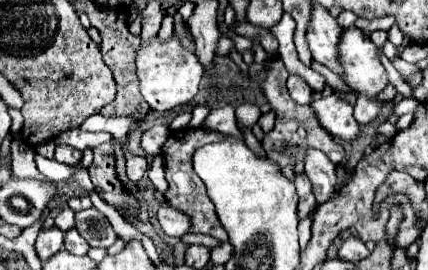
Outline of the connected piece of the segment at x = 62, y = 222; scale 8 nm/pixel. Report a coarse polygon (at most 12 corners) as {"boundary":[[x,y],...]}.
{"boundary":[[65,207],[55,217],[55,227],[63,233],[75,227],[73,211]]}

